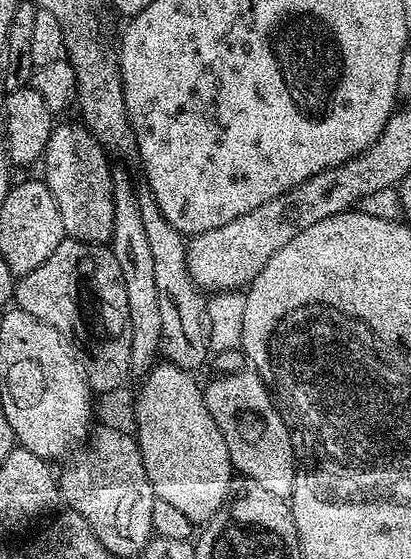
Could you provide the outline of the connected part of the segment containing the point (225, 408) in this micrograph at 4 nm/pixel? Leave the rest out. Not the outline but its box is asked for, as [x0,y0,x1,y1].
[203,369,297,500]

